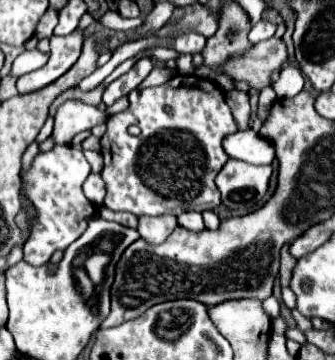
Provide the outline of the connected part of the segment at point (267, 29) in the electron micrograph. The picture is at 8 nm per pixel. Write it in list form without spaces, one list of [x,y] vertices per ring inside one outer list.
[[[261,19],[261,21],[249,31],[249,41],[255,45],[255,43],[259,43],[259,41],[265,41],[265,39],[273,37],[273,33],[275,33],[275,25]]]

